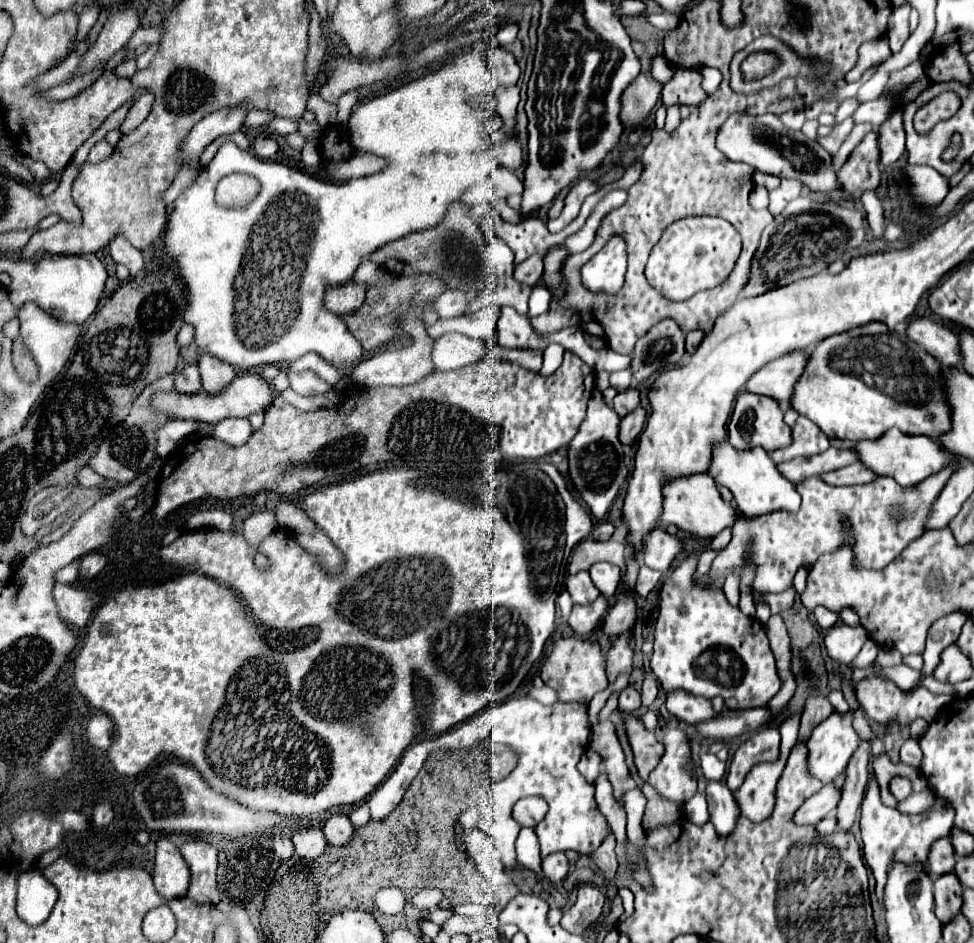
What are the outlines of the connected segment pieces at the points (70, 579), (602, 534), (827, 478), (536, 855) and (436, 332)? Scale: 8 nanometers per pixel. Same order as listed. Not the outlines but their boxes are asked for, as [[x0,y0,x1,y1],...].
[[54,561,78,583],[593,519,615,541],[820,463,878,485],[516,827,546,881],[428,305,500,341]]

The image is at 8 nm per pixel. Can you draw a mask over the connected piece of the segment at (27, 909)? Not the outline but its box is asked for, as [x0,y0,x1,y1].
[16,871,58,927]

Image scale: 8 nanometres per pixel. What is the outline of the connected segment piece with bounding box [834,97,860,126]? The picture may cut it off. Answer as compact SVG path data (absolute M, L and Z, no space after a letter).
M856 97L848 98L842 102L835 114L835 126L840 124L844 119L852 116L859 107L859 101Z

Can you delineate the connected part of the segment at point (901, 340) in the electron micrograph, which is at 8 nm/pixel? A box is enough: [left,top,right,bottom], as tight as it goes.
[790,321,950,441]

